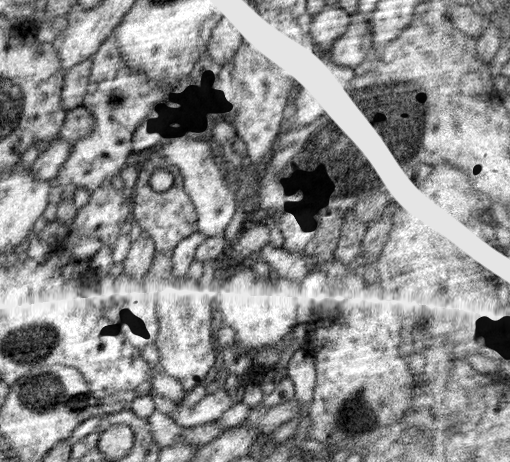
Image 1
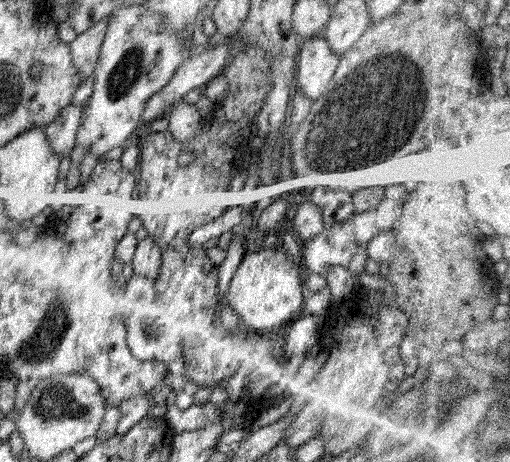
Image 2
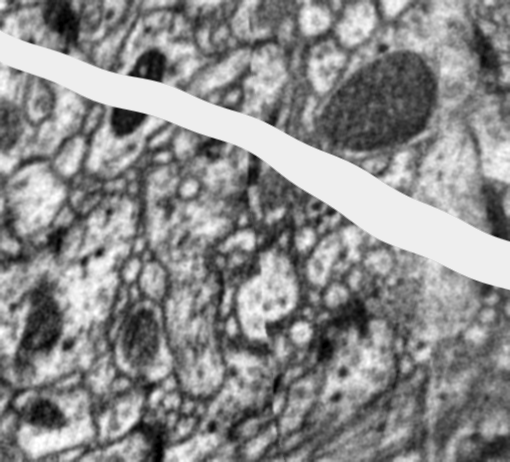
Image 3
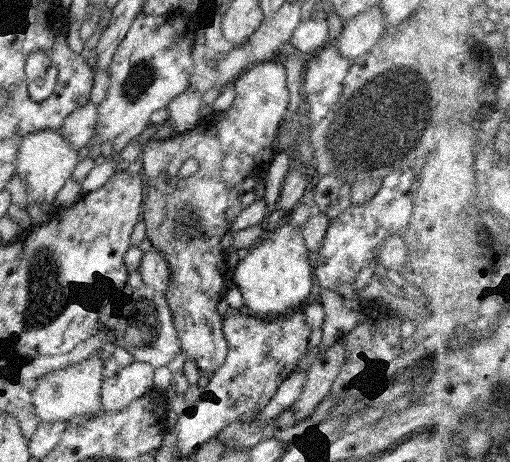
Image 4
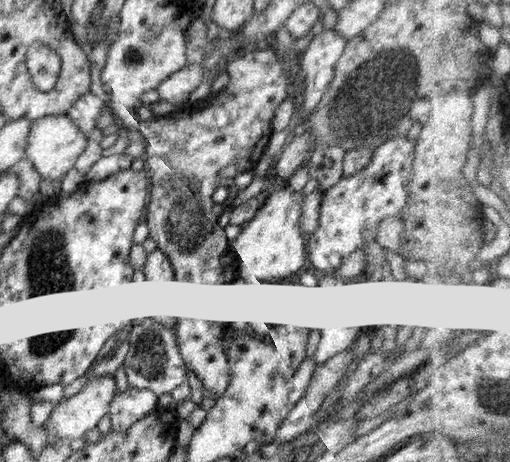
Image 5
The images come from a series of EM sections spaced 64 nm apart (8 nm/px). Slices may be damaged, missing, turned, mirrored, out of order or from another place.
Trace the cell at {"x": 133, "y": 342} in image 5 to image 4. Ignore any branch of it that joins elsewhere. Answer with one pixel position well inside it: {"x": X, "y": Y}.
{"x": 146, "y": 330}

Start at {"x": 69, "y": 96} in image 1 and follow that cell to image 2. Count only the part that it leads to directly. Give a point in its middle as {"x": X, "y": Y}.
{"x": 84, "y": 51}

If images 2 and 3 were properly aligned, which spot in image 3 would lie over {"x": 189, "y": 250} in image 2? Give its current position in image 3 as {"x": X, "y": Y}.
{"x": 193, "y": 265}

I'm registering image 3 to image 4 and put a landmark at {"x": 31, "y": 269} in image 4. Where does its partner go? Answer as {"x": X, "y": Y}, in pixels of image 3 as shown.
{"x": 29, "y": 288}

